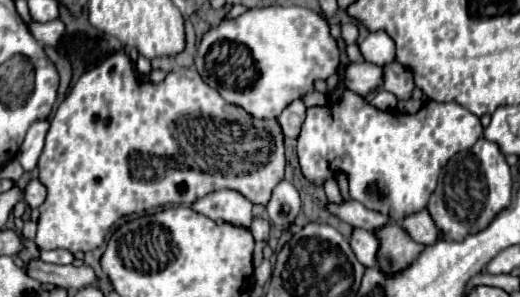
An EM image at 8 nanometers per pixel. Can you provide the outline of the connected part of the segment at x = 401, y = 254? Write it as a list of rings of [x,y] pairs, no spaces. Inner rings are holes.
[[[394,221],[374,231],[374,235],[380,241],[376,261],[384,275],[396,275],[398,271],[404,271],[422,253],[424,247],[422,243],[414,243],[414,239],[402,231],[402,225]]]

